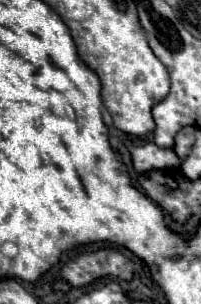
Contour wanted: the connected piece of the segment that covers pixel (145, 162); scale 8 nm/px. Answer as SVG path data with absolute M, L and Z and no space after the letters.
M147 143L143 147L135 147L131 155L133 155L133 167L135 167L137 173L179 167L179 163L181 163L173 149L161 149L155 143Z

